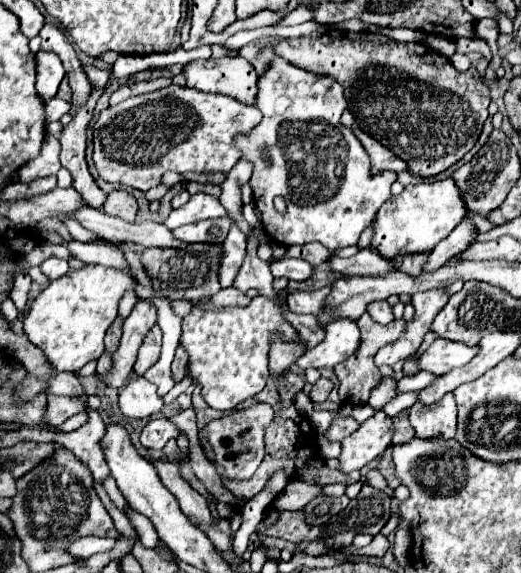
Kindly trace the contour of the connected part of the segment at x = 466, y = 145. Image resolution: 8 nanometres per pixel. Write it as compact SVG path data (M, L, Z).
M328 30L318 38L308 36L280 40L274 50L294 66L300 66L312 74L328 74L330 78L340 82L344 86L348 110L352 112L356 126L384 144L398 158L402 158L408 164L408 172L420 178L436 176L448 170L466 152L470 152L488 118L490 94L476 68L458 72L446 56L434 52L428 44L396 42L380 32Z

